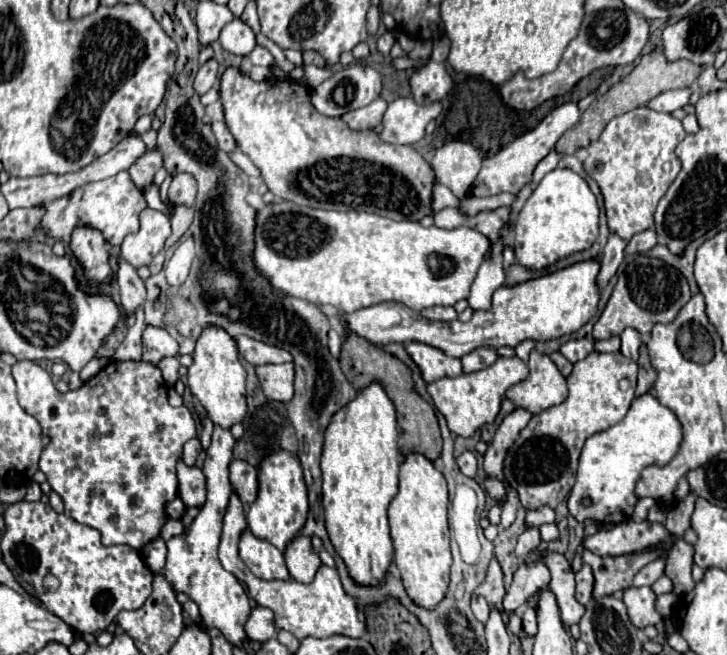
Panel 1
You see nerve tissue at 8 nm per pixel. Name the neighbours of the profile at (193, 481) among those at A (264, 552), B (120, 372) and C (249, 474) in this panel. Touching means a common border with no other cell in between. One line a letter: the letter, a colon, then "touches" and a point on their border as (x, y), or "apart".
A: apart
B: touches (176, 476)
C: apart

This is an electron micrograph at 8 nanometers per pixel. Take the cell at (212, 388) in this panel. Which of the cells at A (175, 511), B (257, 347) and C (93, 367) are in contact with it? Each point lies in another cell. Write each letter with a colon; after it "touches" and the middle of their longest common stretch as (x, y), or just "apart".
A: apart
B: touches (237, 350)
C: apart

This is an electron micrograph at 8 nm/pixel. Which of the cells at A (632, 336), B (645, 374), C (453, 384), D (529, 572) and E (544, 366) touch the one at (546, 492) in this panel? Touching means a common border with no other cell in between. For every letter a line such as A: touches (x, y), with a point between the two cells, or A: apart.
A: touches (628, 356)
B: touches (637, 379)
C: apart
D: apart
E: touches (556, 404)

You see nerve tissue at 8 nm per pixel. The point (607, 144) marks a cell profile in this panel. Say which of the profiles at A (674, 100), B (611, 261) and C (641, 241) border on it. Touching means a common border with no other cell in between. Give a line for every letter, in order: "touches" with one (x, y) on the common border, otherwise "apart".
A: touches (658, 110)
B: touches (619, 236)
C: touches (639, 232)

